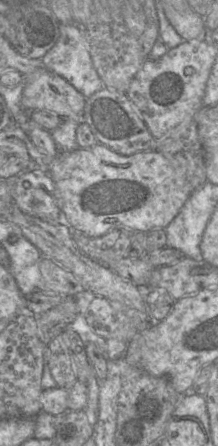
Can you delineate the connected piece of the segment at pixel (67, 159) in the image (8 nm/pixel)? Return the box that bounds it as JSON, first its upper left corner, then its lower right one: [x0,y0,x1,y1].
[19,121,192,237]

